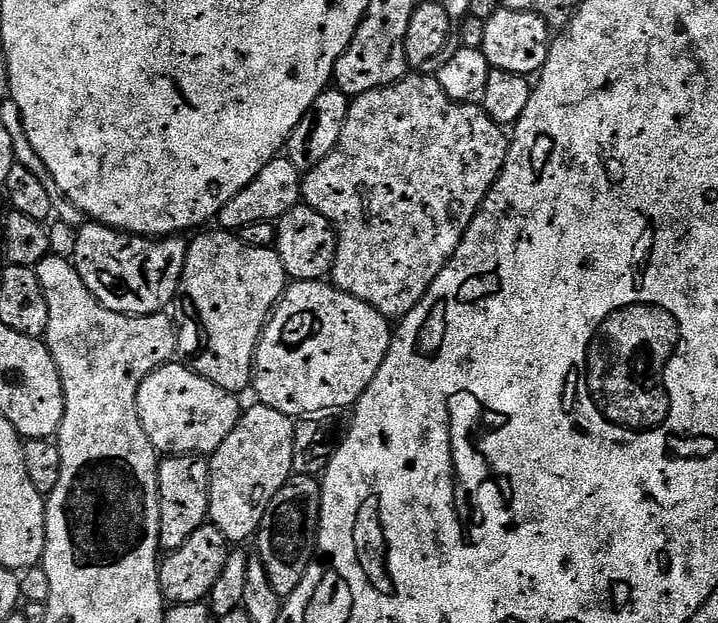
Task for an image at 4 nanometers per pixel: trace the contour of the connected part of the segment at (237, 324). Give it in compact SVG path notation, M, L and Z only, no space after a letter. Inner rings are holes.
M228 230L216 232L201 231L193 244L187 245L184 253L184 269L180 275L180 285L170 305L172 323L176 326L176 351L179 359L193 368L202 378L222 386L222 390L243 393L252 377L252 357L256 342L260 338L272 309L276 307L290 277L284 273L282 258L278 258L275 247L259 248L239 240L239 235Z

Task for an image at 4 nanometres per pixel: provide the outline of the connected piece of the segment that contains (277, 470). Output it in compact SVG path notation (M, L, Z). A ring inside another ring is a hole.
M259 402L253 408L243 409L239 422L227 438L211 453L208 465L208 514L207 519L223 534L225 541L251 541L260 530L260 523L266 514L266 506L282 490L293 475L292 430L293 421L278 410L268 408Z

